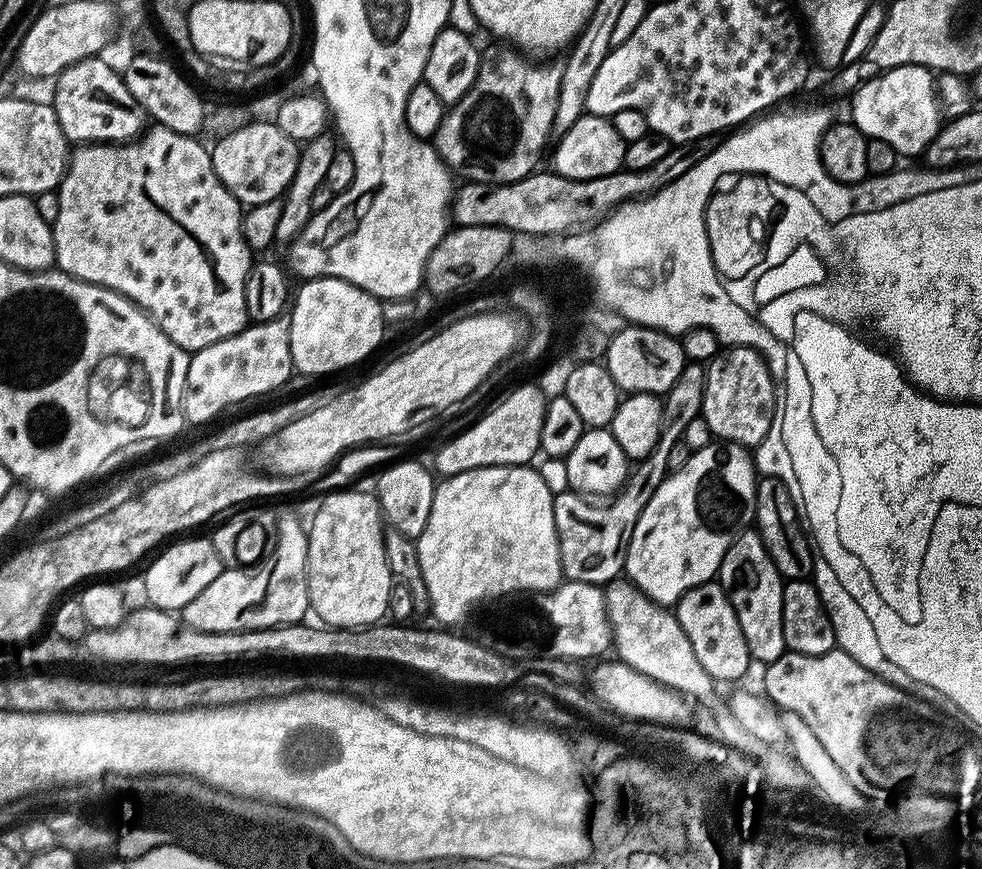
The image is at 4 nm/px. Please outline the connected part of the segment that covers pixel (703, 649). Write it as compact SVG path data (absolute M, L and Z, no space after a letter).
M719 583L699 584L686 590L686 594L682 594L680 601L674 605L674 613L694 648L702 669L713 680L740 680L747 674L748 664L750 665L748 647L742 638L734 606L728 601L727 591Z

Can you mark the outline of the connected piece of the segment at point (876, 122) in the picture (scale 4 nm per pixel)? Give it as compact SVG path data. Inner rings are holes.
M907 64L881 71L871 80L865 80L850 96L852 101L851 123L856 125L858 131L867 136L869 140L886 142L895 150L897 157L916 156L923 157L924 151L930 146L930 142L938 135L942 127L940 105L936 103L936 82L933 73L922 66Z

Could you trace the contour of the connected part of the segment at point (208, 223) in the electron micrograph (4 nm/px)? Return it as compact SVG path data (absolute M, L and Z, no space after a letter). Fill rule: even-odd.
M152 126L139 140L126 144L86 144L77 147L67 160L67 171L58 187L58 218L51 224L56 251L55 267L59 271L73 276L75 280L85 280L88 284L120 292L127 300L133 300L144 309L147 316L151 316L152 321L166 334L166 338L170 338L170 342L189 354L206 346L214 346L214 342L222 342L248 327L246 278L254 263L253 249L248 247L241 230L242 205L218 178L212 165L211 151L207 147L203 148L198 141L196 136L179 136L168 128ZM156 244L164 244L164 256L160 256L160 248L156 248Z

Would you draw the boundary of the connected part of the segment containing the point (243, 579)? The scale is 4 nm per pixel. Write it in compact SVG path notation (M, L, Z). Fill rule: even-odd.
M284 516L280 520L280 533L276 536L276 549L255 566L228 566L220 571L218 578L183 608L184 623L194 630L202 630L210 634L223 632L249 632L259 628L277 628L283 624L299 624L309 615L308 603L308 533L305 525L300 525L292 516Z

